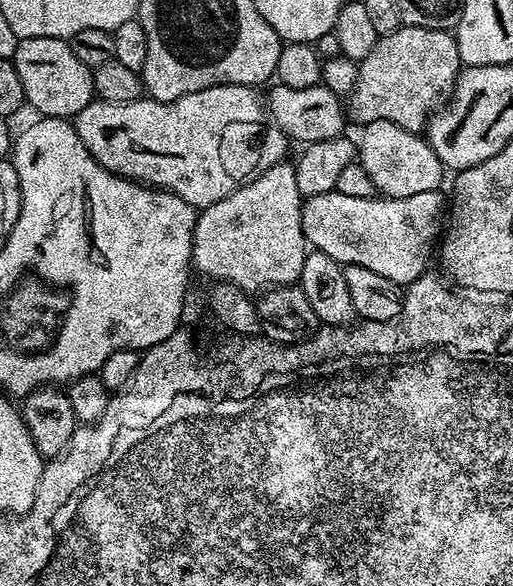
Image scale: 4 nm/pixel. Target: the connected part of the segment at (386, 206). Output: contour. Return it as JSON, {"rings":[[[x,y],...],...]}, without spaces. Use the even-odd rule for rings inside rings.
{"rings":[[[333,189],[327,194],[318,194],[304,201],[301,224],[308,243],[316,251],[325,253],[343,266],[369,268],[369,272],[378,272],[380,276],[385,276],[385,280],[393,280],[401,288],[406,288],[428,273],[427,261],[433,258],[433,247],[440,241],[445,226],[445,198],[441,195],[439,190],[430,190],[404,198],[362,198],[341,196]]]}

